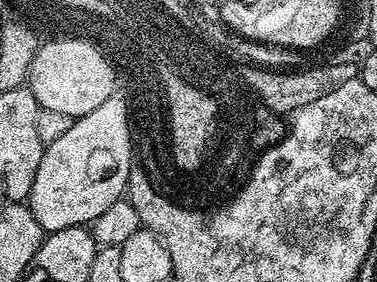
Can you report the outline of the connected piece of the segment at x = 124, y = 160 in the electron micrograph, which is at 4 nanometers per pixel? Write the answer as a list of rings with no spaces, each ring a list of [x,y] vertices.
[[[114,96],[101,100],[92,112],[73,119],[71,128],[54,142],[48,143],[39,160],[39,172],[35,172],[35,184],[27,199],[29,211],[39,220],[42,231],[88,227],[107,208],[122,201],[129,185],[129,165],[133,156],[131,133],[131,107],[124,97]]]

